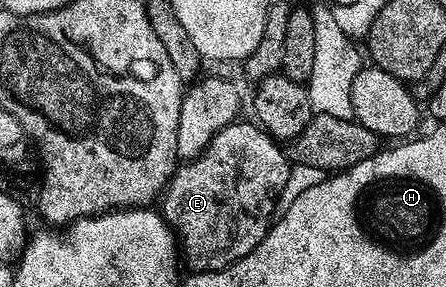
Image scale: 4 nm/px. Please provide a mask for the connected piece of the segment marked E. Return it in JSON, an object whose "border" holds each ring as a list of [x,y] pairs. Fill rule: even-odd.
{"border":[[[243,120],[217,130],[199,156],[184,160],[183,166],[172,172],[162,194],[161,216],[177,238],[182,260],[184,257],[195,271],[228,269],[233,262],[240,261],[249,255],[249,251],[256,249],[273,224],[271,212],[275,209],[275,200],[291,177],[291,165],[283,154],[284,146],[266,129]]]}

